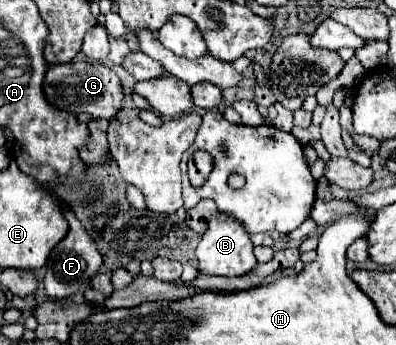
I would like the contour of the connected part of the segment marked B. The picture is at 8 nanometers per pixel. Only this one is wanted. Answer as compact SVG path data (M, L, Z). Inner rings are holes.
M223 213L215 215L209 221L207 231L201 237L201 243L197 247L197 259L199 259L199 271L205 275L223 275L223 277L239 277L249 273L255 265L257 259L253 255L253 243L239 225L239 221L231 221L231 217L223 217Z

